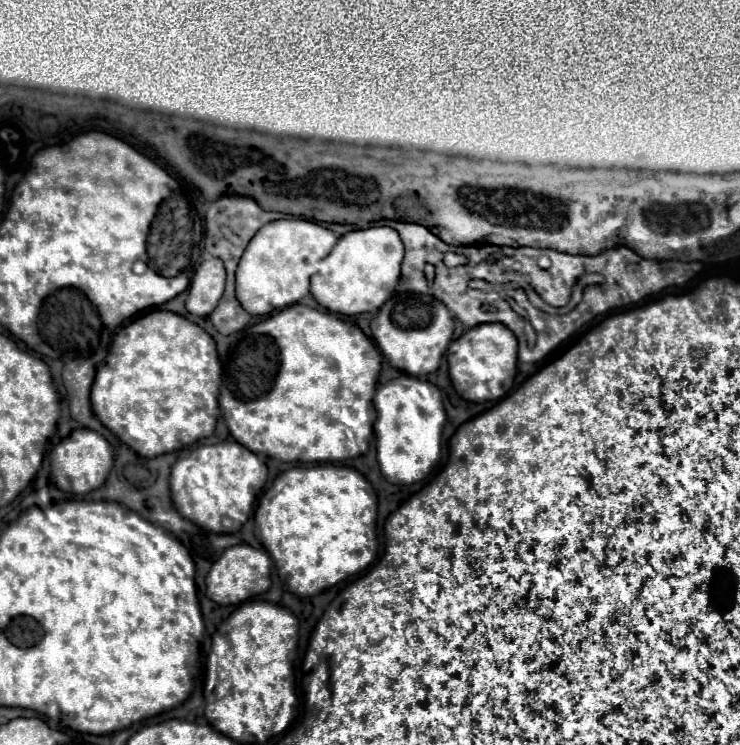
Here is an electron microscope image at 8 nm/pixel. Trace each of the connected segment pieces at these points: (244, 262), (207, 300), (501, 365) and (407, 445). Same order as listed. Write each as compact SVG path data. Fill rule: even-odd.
M291 218L265 224L245 248L237 266L237 300L249 314L263 316L295 304L309 294L309 278L317 272L313 264L323 260L335 246L337 236L317 222Z
M209 258L201 262L195 270L189 296L187 296L187 312L195 316L209 316L225 288L225 266L219 258Z
M481 324L465 332L461 338L451 342L447 350L449 378L457 394L469 402L489 402L503 398L517 372L517 338L503 324Z
M401 374L399 378L393 378L385 386L377 388L373 406L377 410L373 430L381 474L391 484L413 484L427 478L441 456L441 430L445 424L445 410L439 388L415 376Z

